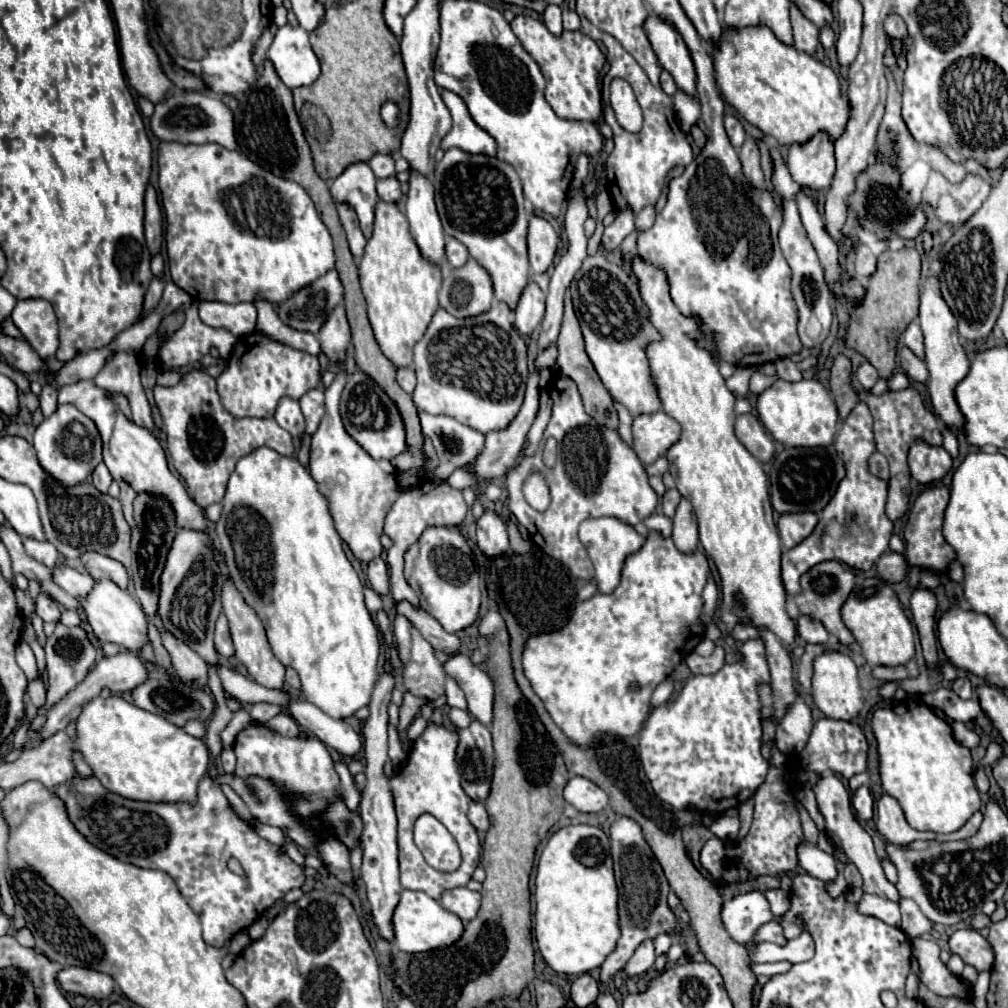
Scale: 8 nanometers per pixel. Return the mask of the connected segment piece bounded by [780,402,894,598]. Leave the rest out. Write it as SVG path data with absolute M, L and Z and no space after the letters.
M858 402L856 408L850 412L850 416L844 420L844 424L838 430L834 446L840 458L844 458L846 478L840 482L834 498L824 508L822 518L818 520L814 532L806 540L802 540L798 546L782 554L780 576L782 576L782 584L788 598L800 592L800 584L798 584L800 576L820 562L838 560L838 562L848 564L854 570L870 570L872 564L880 558L880 554L888 550L888 540L894 528L892 522L884 514L888 484L868 472L866 462L870 454L876 450L876 446L872 438L872 416L864 402Z

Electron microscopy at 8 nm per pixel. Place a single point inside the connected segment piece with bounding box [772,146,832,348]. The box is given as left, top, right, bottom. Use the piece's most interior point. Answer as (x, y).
(811, 293)

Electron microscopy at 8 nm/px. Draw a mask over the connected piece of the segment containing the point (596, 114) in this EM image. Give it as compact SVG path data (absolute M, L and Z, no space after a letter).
M518 14L512 20L512 30L522 42L524 50L538 62L544 78L546 78L546 102L560 118L568 120L588 120L596 122L602 114L600 102L600 88L598 88L598 72L606 62L604 54L600 52L598 44L584 36L582 32L568 32L564 30L560 36L554 36L542 20Z

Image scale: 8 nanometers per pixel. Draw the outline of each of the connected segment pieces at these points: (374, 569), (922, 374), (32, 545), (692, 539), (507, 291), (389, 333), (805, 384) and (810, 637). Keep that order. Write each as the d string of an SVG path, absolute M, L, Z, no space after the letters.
M374 558L370 564L368 564L368 582L370 586L380 594L388 594L390 592L390 574L388 574L388 564L384 558Z
M902 348L900 350L900 366L904 370L904 374L914 380L914 382L926 382L928 380L928 368L924 364L924 360L920 360L910 348Z
M22 538L22 542L24 542L26 552L34 560L42 562L48 568L56 566L56 562L58 562L58 550L50 542L46 542L46 540L34 540L34 538Z
M682 498L672 518L672 540L680 552L694 552L698 548L698 526L692 522L692 504Z
M450 148L444 152L444 158L436 162L432 184L444 232L460 240L468 248L468 254L488 270L494 282L494 296L514 310L528 284L528 214L518 174L508 162L496 156Z
M380 200L374 212L374 230L358 264L362 292L368 304L368 318L384 356L398 368L412 366L412 346L422 338L438 308L442 270L422 256L410 236L406 216L392 202Z
M778 378L758 396L756 410L766 430L784 446L830 446L838 430L836 404L830 392L814 378L802 378L800 382L786 382Z
M800 616L796 620L796 630L798 630L798 636L810 644L824 644L828 640L828 632L822 626L822 622L818 622L810 616Z

